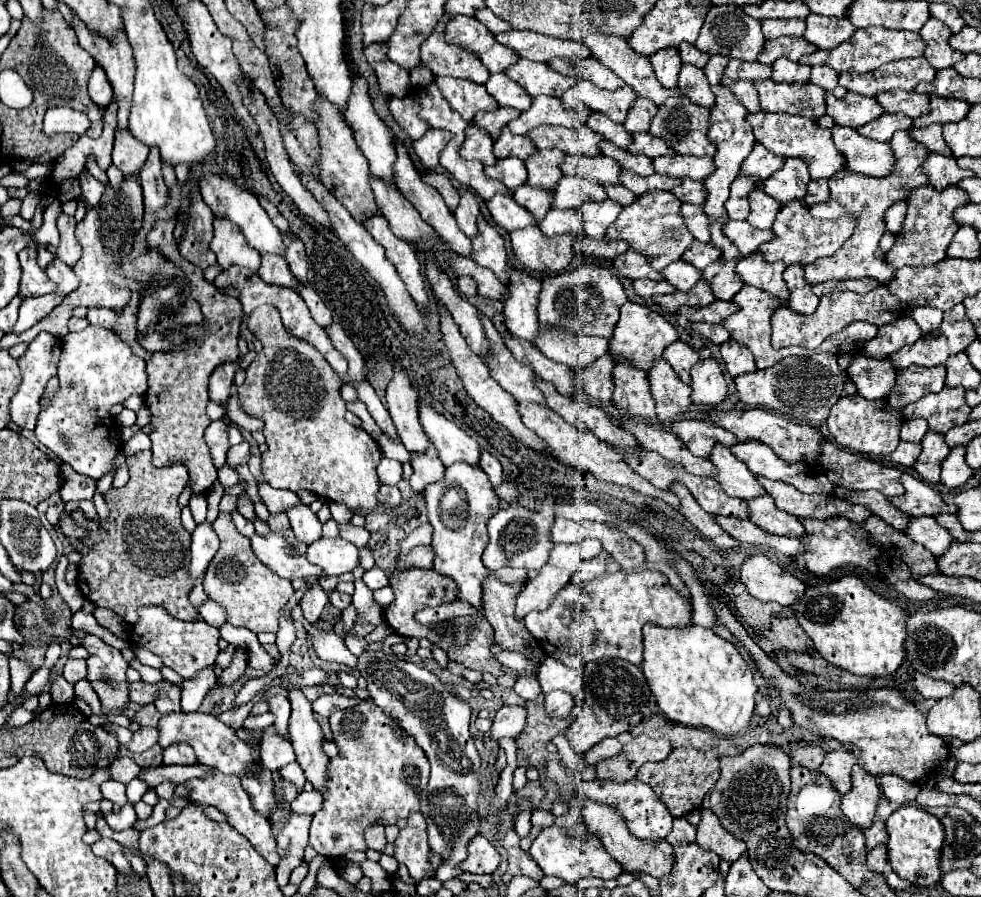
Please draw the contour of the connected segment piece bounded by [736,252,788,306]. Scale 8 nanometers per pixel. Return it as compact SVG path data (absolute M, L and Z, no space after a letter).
M754 252L750 256L744 256L738 264L736 264L736 274L742 278L744 284L756 286L772 296L776 296L780 300L782 306L788 306L788 288L784 284L782 272L784 272L784 264L782 262L766 262L760 252Z

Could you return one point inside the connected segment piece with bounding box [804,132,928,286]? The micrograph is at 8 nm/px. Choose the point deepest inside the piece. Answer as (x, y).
(864, 198)

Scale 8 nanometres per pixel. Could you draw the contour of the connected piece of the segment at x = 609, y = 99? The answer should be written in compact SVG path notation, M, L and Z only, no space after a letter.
M578 80L562 94L560 100L564 108L576 108L576 102L582 102L590 110L602 112L614 122L624 122L630 104L636 100L636 94L630 86L622 86L618 90L602 90L590 80Z

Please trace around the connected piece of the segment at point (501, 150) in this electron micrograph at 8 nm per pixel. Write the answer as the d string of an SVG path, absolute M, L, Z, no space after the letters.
M504 128L500 138L494 142L494 156L496 158L516 156L520 160L526 160L534 152L536 152L536 148L534 148L534 144L526 136L516 136L508 128Z

